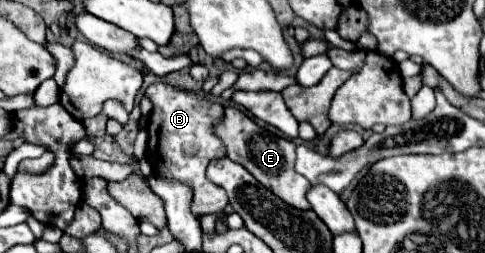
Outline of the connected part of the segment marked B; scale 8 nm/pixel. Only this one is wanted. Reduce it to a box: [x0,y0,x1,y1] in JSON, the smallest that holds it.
[145,82,227,217]

